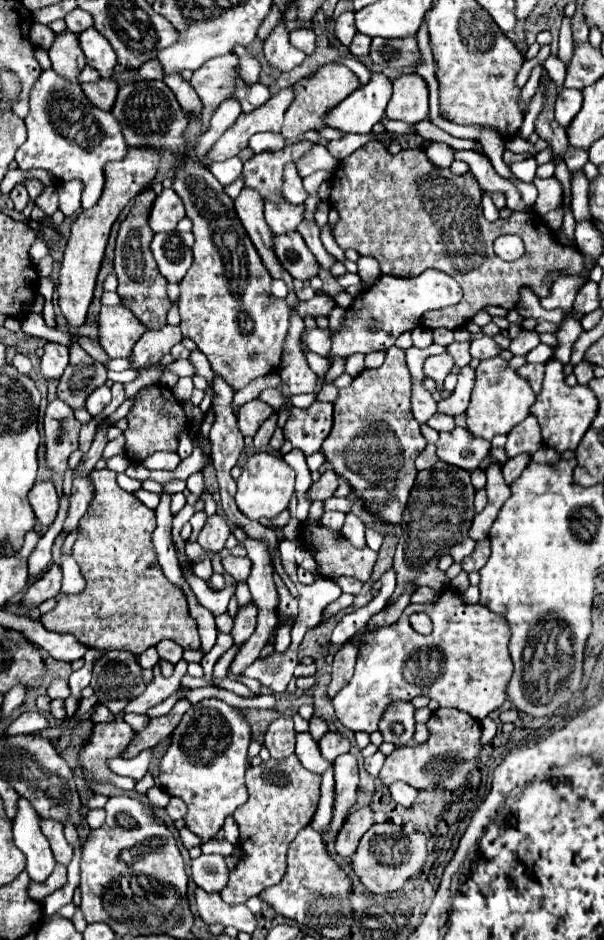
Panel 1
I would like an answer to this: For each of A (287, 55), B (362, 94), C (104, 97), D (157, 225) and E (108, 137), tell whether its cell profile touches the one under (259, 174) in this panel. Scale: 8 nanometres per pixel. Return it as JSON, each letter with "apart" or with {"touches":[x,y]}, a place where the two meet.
{"A":"apart","B":"apart","C":"apart","D":"apart","E":"apart"}

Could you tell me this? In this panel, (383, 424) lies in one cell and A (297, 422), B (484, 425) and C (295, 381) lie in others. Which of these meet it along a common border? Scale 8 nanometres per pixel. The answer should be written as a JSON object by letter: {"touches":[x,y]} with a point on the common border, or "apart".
{"A":{"touches":[331,427]},"B":"apart","C":"apart"}

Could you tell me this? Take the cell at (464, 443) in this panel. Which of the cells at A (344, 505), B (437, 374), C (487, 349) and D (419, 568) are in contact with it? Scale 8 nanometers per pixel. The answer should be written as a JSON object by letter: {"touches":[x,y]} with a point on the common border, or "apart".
{"A":"apart","B":"apart","C":"apart","D":{"touches":[454,466]}}

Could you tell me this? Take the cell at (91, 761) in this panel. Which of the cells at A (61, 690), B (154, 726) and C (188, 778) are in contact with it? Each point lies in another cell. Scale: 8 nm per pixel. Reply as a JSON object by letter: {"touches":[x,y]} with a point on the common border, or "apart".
{"A":"apart","B":{"touches":[128,744]},"C":"apart"}

